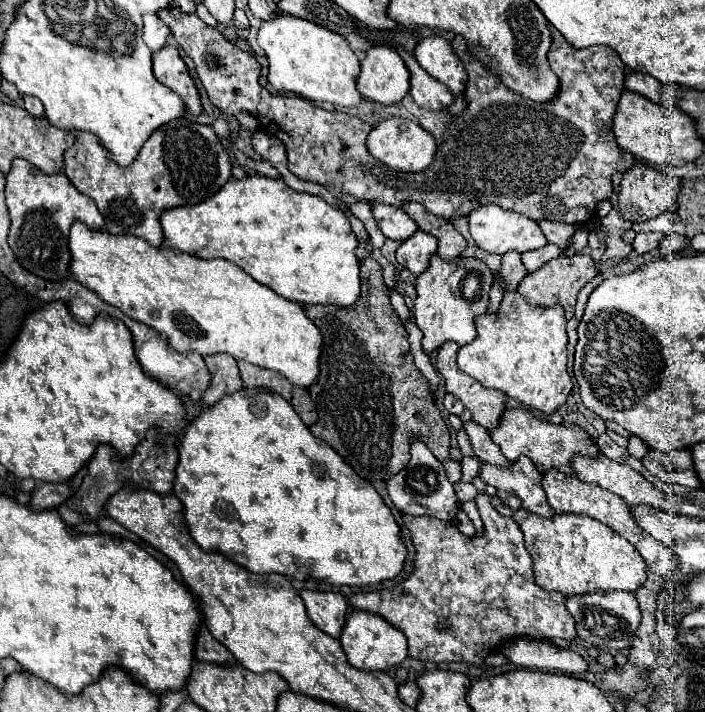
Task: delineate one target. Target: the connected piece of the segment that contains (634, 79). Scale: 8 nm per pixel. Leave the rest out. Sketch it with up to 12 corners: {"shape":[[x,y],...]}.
{"shape":[[630,73],[624,89],[660,101],[660,81],[646,73]]}

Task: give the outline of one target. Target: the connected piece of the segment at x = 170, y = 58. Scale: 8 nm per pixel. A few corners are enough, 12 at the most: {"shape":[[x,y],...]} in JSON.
{"shape":[[176,47],[152,55],[154,77],[178,93],[186,111],[202,111],[194,81]]}

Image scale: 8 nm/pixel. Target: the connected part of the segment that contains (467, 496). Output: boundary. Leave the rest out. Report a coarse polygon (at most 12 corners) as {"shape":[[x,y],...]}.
{"shape":[[462,481],[454,485],[460,501],[476,499],[478,489]]}

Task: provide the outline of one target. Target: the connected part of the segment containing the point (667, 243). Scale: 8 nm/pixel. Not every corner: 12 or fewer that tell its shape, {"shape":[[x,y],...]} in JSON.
{"shape":[[670,233],[660,241],[664,255],[686,249],[686,237]]}

